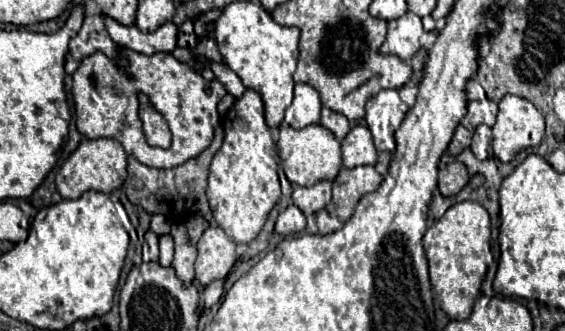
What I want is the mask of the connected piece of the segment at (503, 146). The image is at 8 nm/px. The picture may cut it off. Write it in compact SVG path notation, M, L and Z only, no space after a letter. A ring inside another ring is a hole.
M506 94L498 106L498 120L492 126L492 150L500 162L510 162L520 150L540 144L544 116L532 102L514 94Z

